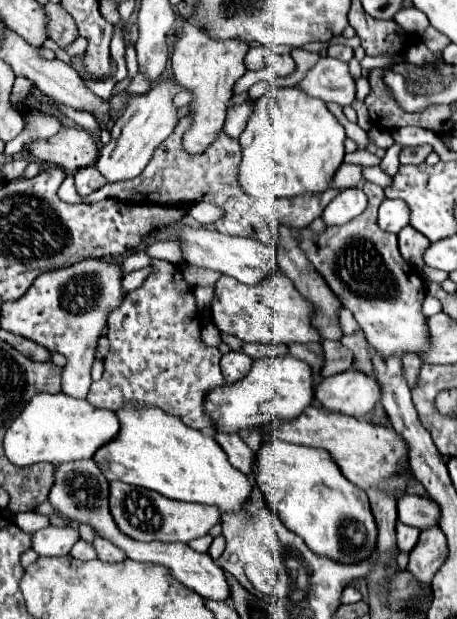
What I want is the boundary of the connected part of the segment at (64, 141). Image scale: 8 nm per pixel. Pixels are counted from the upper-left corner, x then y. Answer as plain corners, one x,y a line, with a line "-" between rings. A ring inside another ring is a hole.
62,128
48,140
36,140
26,146
38,162
60,166
64,172
76,172
98,160
98,144
82,128

